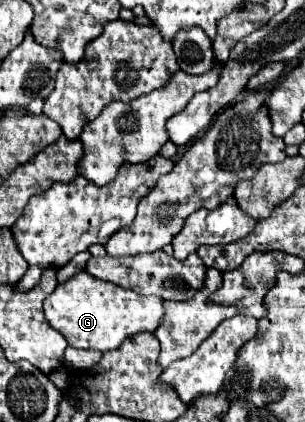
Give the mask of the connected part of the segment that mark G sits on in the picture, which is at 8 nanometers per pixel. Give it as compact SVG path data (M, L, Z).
M83 270L79 274L75 274L71 280L67 280L65 284L59 284L55 288L55 292L51 296L47 296L43 308L45 308L45 316L47 316L47 322L51 324L51 328L61 332L63 338L71 346L85 348L85 350L99 350L99 352L119 348L119 344L123 344L123 340L127 336L133 336L137 332L155 332L155 328L159 328L159 324L163 320L163 300L159 300L157 296L139 296L137 292L95 280L91 274L87 274Z

